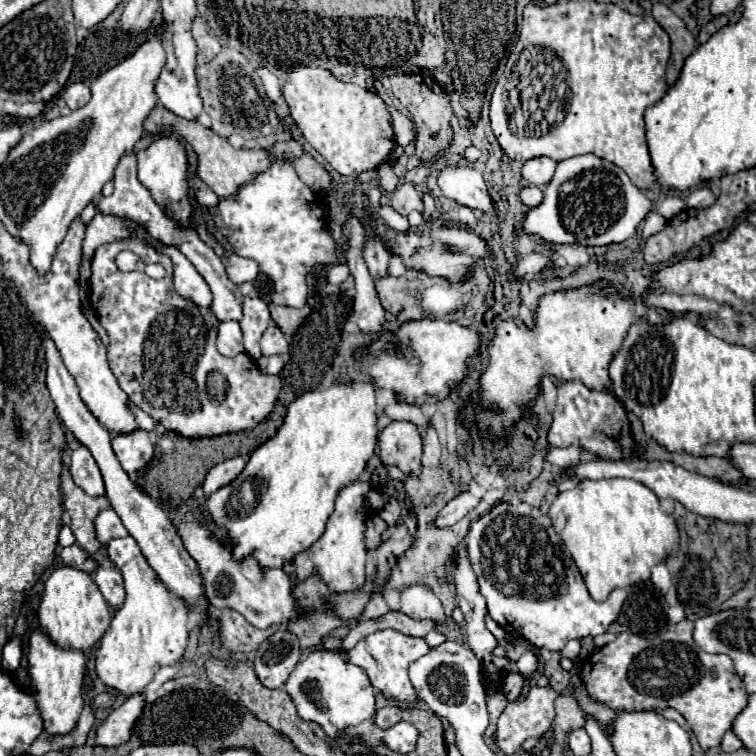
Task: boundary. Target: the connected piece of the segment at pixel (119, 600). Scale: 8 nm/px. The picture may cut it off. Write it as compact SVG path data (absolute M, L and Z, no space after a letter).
M100 566L94 574L94 582L98 584L100 592L104 594L110 610L116 612L116 608L120 608L120 604L124 604L124 580L122 580L120 572Z

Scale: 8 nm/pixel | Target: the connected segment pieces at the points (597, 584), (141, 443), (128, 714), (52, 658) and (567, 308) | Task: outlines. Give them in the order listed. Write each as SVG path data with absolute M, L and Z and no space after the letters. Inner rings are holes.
M612 478L612 480L580 480L574 488L562 490L548 510L548 518L576 562L590 596L598 602L606 600L614 588L630 586L650 578L654 564L666 556L678 552L678 528L670 514L660 510L656 494L636 480Z
M140 428L126 434L116 434L112 438L112 448L114 452L118 452L118 460L128 474L142 470L154 456L150 434Z
M136 694L128 700L124 700L118 708L110 710L110 714L96 728L94 742L104 748L120 746L120 744L128 742L130 730L132 730L136 718L142 714L142 708L144 708L142 694Z
M34 630L28 646L28 672L36 686L36 706L44 720L44 730L56 730L56 734L66 736L76 728L80 712L84 708L82 682L84 682L86 658L80 650L64 650L50 642L40 630Z
M586 284L574 290L560 290L552 294L544 294L538 298L538 306L532 318L532 324L518 324L514 318L502 320L496 324L494 338L488 344L488 368L480 376L480 388L476 394L470 396L470 404L460 410L460 420L468 424L468 428L478 436L486 436L492 444L504 444L508 442L512 426L524 418L526 408L532 400L540 394L540 384L544 376L550 376L558 380L560 384L568 380L580 380L590 390L612 390L612 382L608 376L608 366L614 358L614 354L620 350L624 336L628 334L628 328L638 322L648 324L666 324L668 320L674 320L672 312L664 312L664 308L652 308L646 306L644 316L636 316L636 304L640 302L638 296L628 298L620 292L616 292L614 284L596 286Z

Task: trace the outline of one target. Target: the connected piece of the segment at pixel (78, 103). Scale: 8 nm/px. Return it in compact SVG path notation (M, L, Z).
M76 82L62 92L62 98L70 106L70 110L78 110L90 100L90 88L84 82Z

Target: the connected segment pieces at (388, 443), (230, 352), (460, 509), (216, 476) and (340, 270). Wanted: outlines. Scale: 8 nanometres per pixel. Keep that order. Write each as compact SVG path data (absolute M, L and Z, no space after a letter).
M390 422L378 436L378 456L386 464L398 466L404 474L420 470L422 436L412 422Z
M228 320L228 322L220 322L218 324L216 348L224 356L236 356L236 354L244 352L244 346L242 346L242 330L240 330L240 324L238 322Z
M462 492L456 498L452 498L440 512L438 516L432 520L432 526L436 528L446 528L456 524L458 520L462 520L480 500L472 494L472 492Z
M234 456L230 460L224 460L220 464L216 464L208 474L206 474L206 480L202 484L206 496L210 496L212 492L216 492L218 488L230 484L232 480L236 480L236 476L244 470L246 462L240 458L240 456Z
M338 262L338 264L330 266L330 270L328 270L328 282L332 282L332 284L342 284L348 276L350 276L350 272L344 262Z

